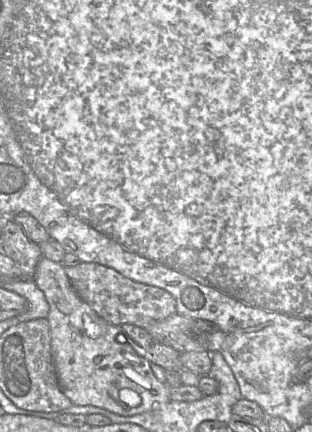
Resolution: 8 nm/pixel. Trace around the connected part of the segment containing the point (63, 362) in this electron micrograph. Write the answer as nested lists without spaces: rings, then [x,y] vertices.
[[[46,257],[39,260],[33,281],[44,293],[49,304],[47,317],[50,329],[51,354],[58,385],[63,394],[77,406],[95,406],[120,416],[134,416],[149,412],[170,401],[170,389],[154,376],[150,362],[131,345],[120,325],[113,325],[99,317],[95,311],[77,295],[64,266]]]

